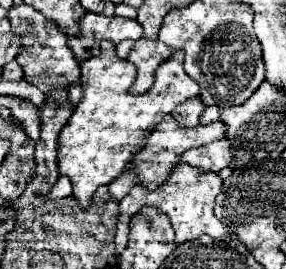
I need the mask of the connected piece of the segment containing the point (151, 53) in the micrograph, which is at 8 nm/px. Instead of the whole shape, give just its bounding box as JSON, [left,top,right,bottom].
[128,29,172,95]

